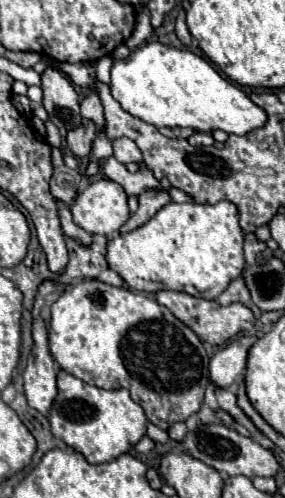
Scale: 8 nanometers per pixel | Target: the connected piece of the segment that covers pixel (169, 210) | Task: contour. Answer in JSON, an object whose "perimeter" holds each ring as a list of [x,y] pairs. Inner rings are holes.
{"perimeter":[[[170,201],[142,227],[110,239],[106,261],[132,289],[146,293],[168,289],[184,291],[192,297],[216,299],[244,269],[242,245],[244,233],[238,225],[234,203],[198,205]]]}

